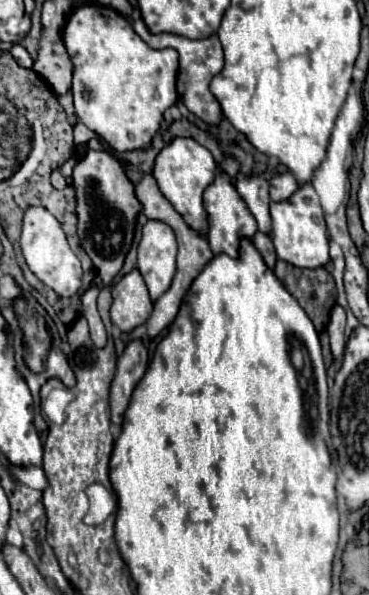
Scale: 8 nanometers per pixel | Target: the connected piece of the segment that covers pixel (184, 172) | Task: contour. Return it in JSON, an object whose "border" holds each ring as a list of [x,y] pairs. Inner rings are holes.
{"border":[[[174,137],[168,145],[162,147],[162,151],[154,159],[154,179],[158,181],[162,195],[174,205],[174,209],[178,209],[178,213],[182,213],[184,221],[198,233],[204,233],[208,227],[206,211],[202,205],[202,191],[214,181],[214,175],[216,161],[212,153],[190,137]]]}

